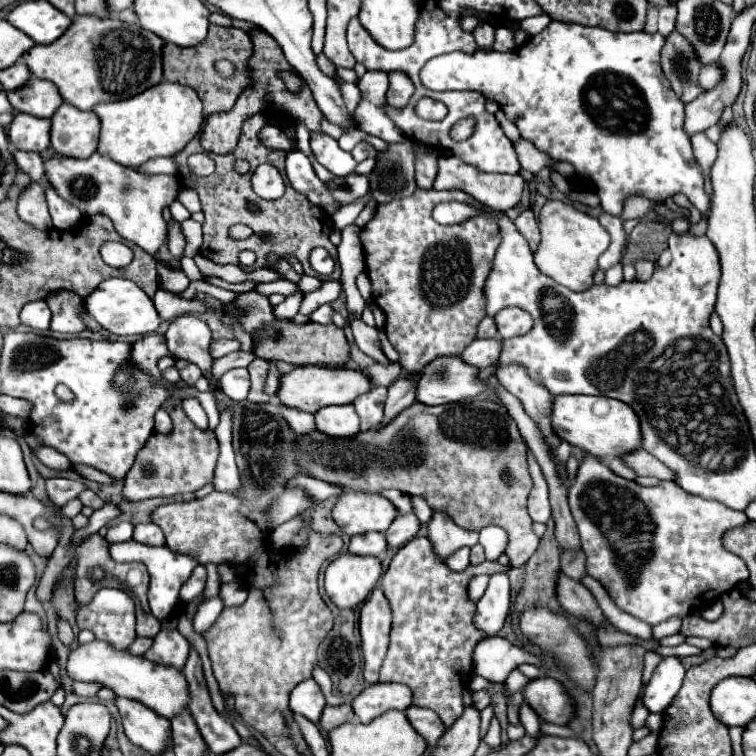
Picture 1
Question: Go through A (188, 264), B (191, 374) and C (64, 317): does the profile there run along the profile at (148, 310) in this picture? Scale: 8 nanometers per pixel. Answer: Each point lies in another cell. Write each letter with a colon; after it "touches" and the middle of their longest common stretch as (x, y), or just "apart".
A: apart
B: apart
C: touches (84, 304)

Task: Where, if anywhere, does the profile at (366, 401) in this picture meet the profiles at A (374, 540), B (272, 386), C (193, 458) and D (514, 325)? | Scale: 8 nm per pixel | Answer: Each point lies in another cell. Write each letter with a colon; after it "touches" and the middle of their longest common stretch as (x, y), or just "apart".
A: apart
B: apart
C: apart
D: apart

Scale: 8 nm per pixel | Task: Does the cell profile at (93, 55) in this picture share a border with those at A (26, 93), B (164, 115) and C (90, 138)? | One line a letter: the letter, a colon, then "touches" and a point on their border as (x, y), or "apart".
A: touches (52, 82)
B: touches (128, 98)
C: touches (77, 107)

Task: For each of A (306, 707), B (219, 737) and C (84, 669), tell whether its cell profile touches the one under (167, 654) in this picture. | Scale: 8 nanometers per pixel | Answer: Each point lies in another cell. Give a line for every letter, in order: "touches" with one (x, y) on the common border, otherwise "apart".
A: apart
B: touches (187, 659)
C: touches (161, 663)

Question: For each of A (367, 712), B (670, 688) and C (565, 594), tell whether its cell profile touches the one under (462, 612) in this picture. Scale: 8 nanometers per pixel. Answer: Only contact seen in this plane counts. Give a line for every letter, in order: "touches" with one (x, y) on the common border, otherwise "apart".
A: touches (401, 683)
B: apart
C: apart

